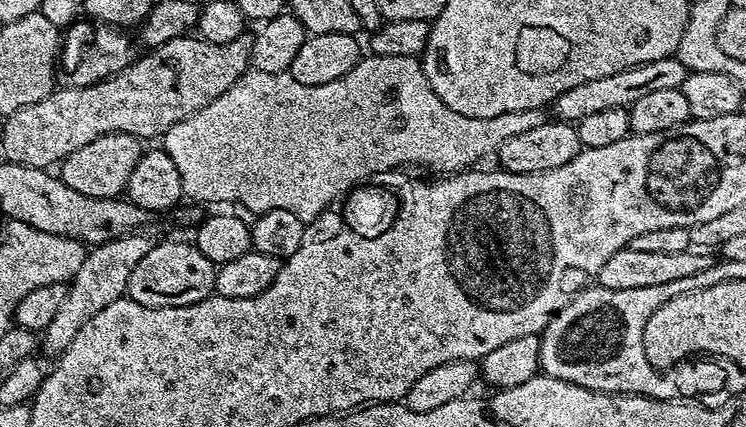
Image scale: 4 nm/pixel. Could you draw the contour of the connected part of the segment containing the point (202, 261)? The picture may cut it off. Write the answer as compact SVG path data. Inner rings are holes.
M164 240L153 243L150 254L145 254L143 258L138 258L138 266L134 266L134 271L130 273L130 282L128 283L127 299L138 302L142 306L150 306L151 308L177 308L178 306L190 306L202 302L207 296L213 295L216 290L216 270L217 265L210 262L210 258L206 258L206 254L202 254L202 250L198 250L195 243L184 240Z

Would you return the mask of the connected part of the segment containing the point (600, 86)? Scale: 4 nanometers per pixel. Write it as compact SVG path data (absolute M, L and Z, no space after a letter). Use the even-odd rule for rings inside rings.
M667 56L654 62L646 62L638 66L630 66L626 70L618 70L618 74L606 74L606 78L594 78L591 82L581 82L566 90L566 94L558 94L558 98L550 105L550 112L555 119L575 122L587 118L590 114L599 114L602 110L618 110L631 108L638 98L651 94L654 90L674 90L681 88L688 77L688 68L682 64L680 57Z

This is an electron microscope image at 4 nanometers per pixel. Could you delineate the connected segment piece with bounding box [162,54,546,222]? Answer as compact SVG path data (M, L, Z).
M365 55L356 63L354 70L350 70L342 78L334 82L326 82L322 86L302 86L292 77L291 71L279 72L278 74L262 74L261 72L247 71L222 94L222 98L214 98L210 106L190 114L182 122L170 126L170 130L162 137L162 147L170 158L174 158L174 166L178 166L178 178L182 178L182 190L189 201L204 204L216 204L212 206L236 206L241 204L249 208L252 214L264 213L270 210L290 210L290 214L298 214L298 218L305 222L312 220L318 214L329 211L332 204L341 199L348 191L357 184L367 181L375 172L384 172L395 164L425 164L428 168L441 168L444 174L451 174L473 167L475 160L480 160L484 155L495 153L506 138L514 138L514 134L523 134L534 126L542 126L546 119L544 108L534 110L510 110L510 114L498 114L498 118L468 118L466 114L458 114L458 110L450 110L446 102L438 96L430 86L430 82L424 73L423 63L414 56L389 56Z

